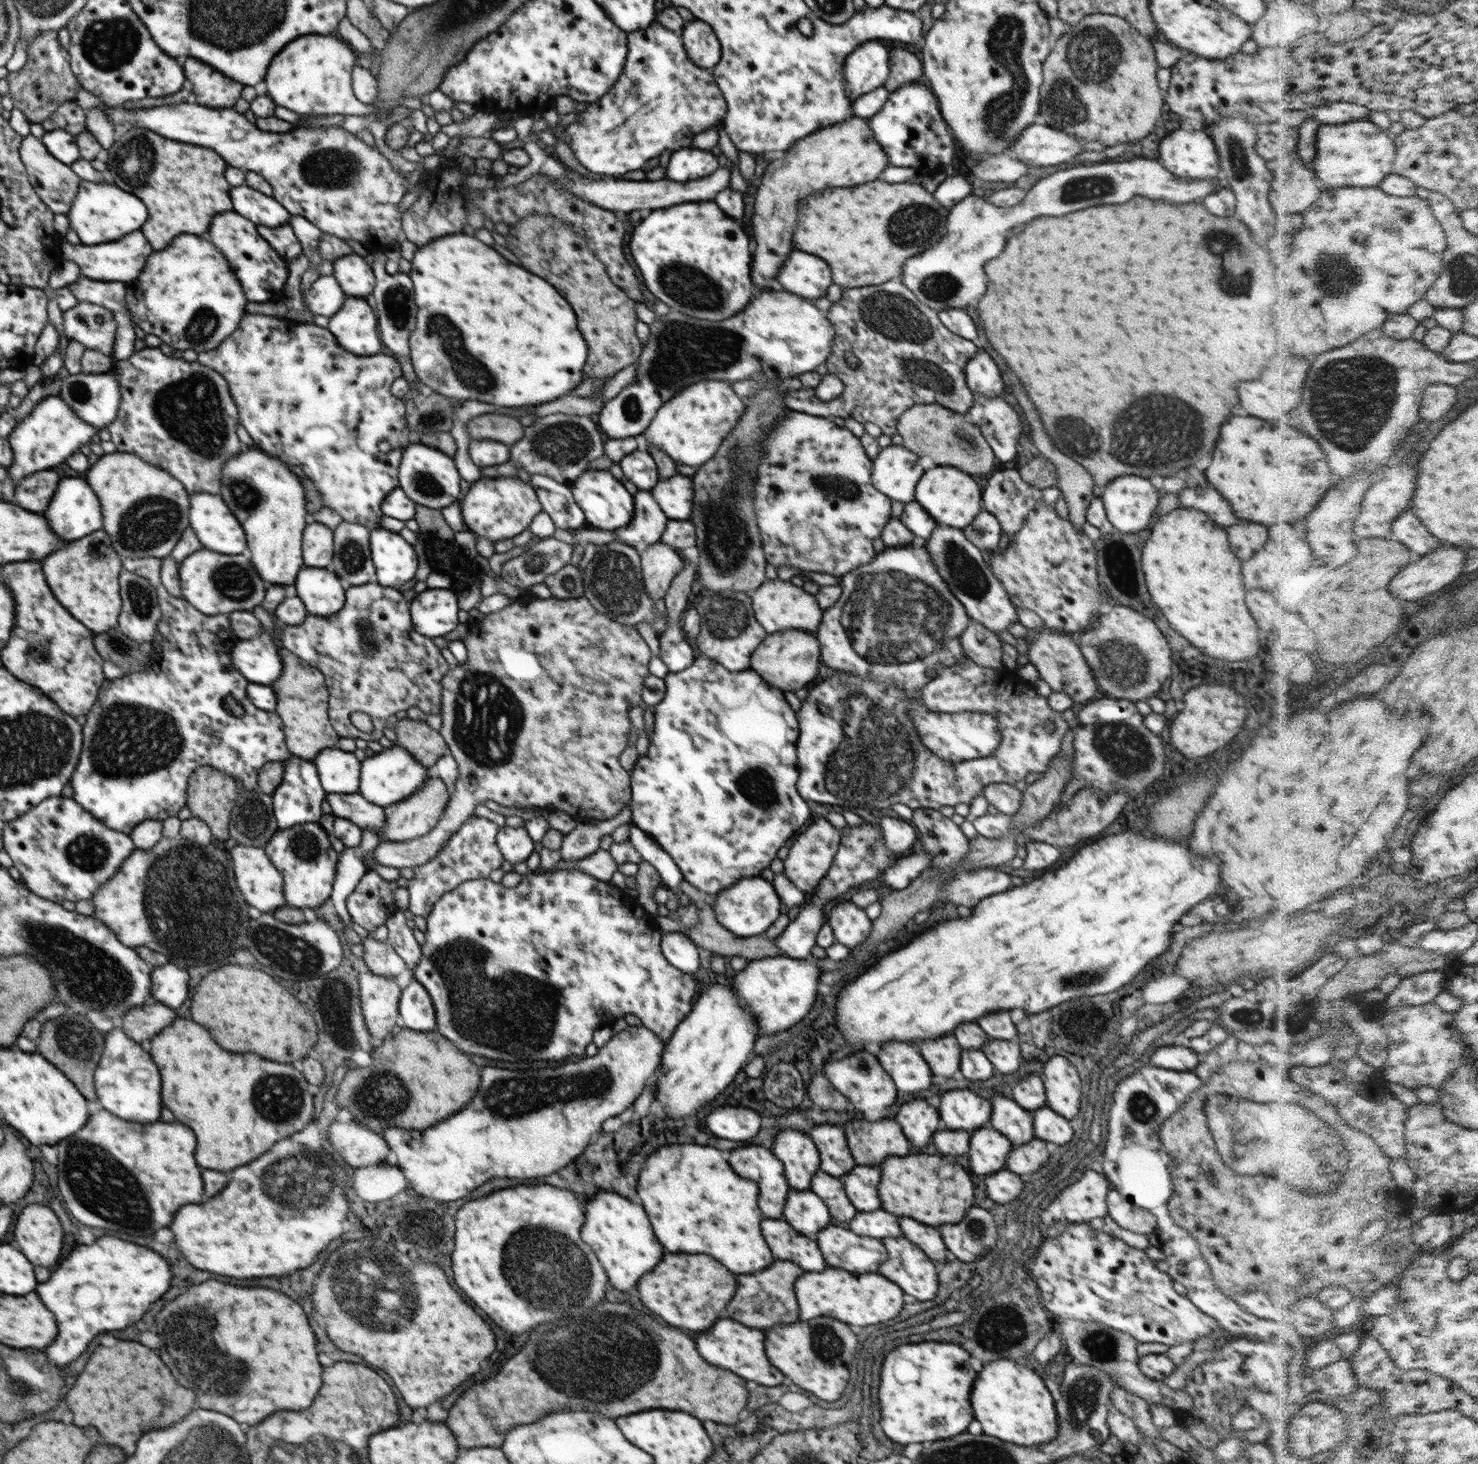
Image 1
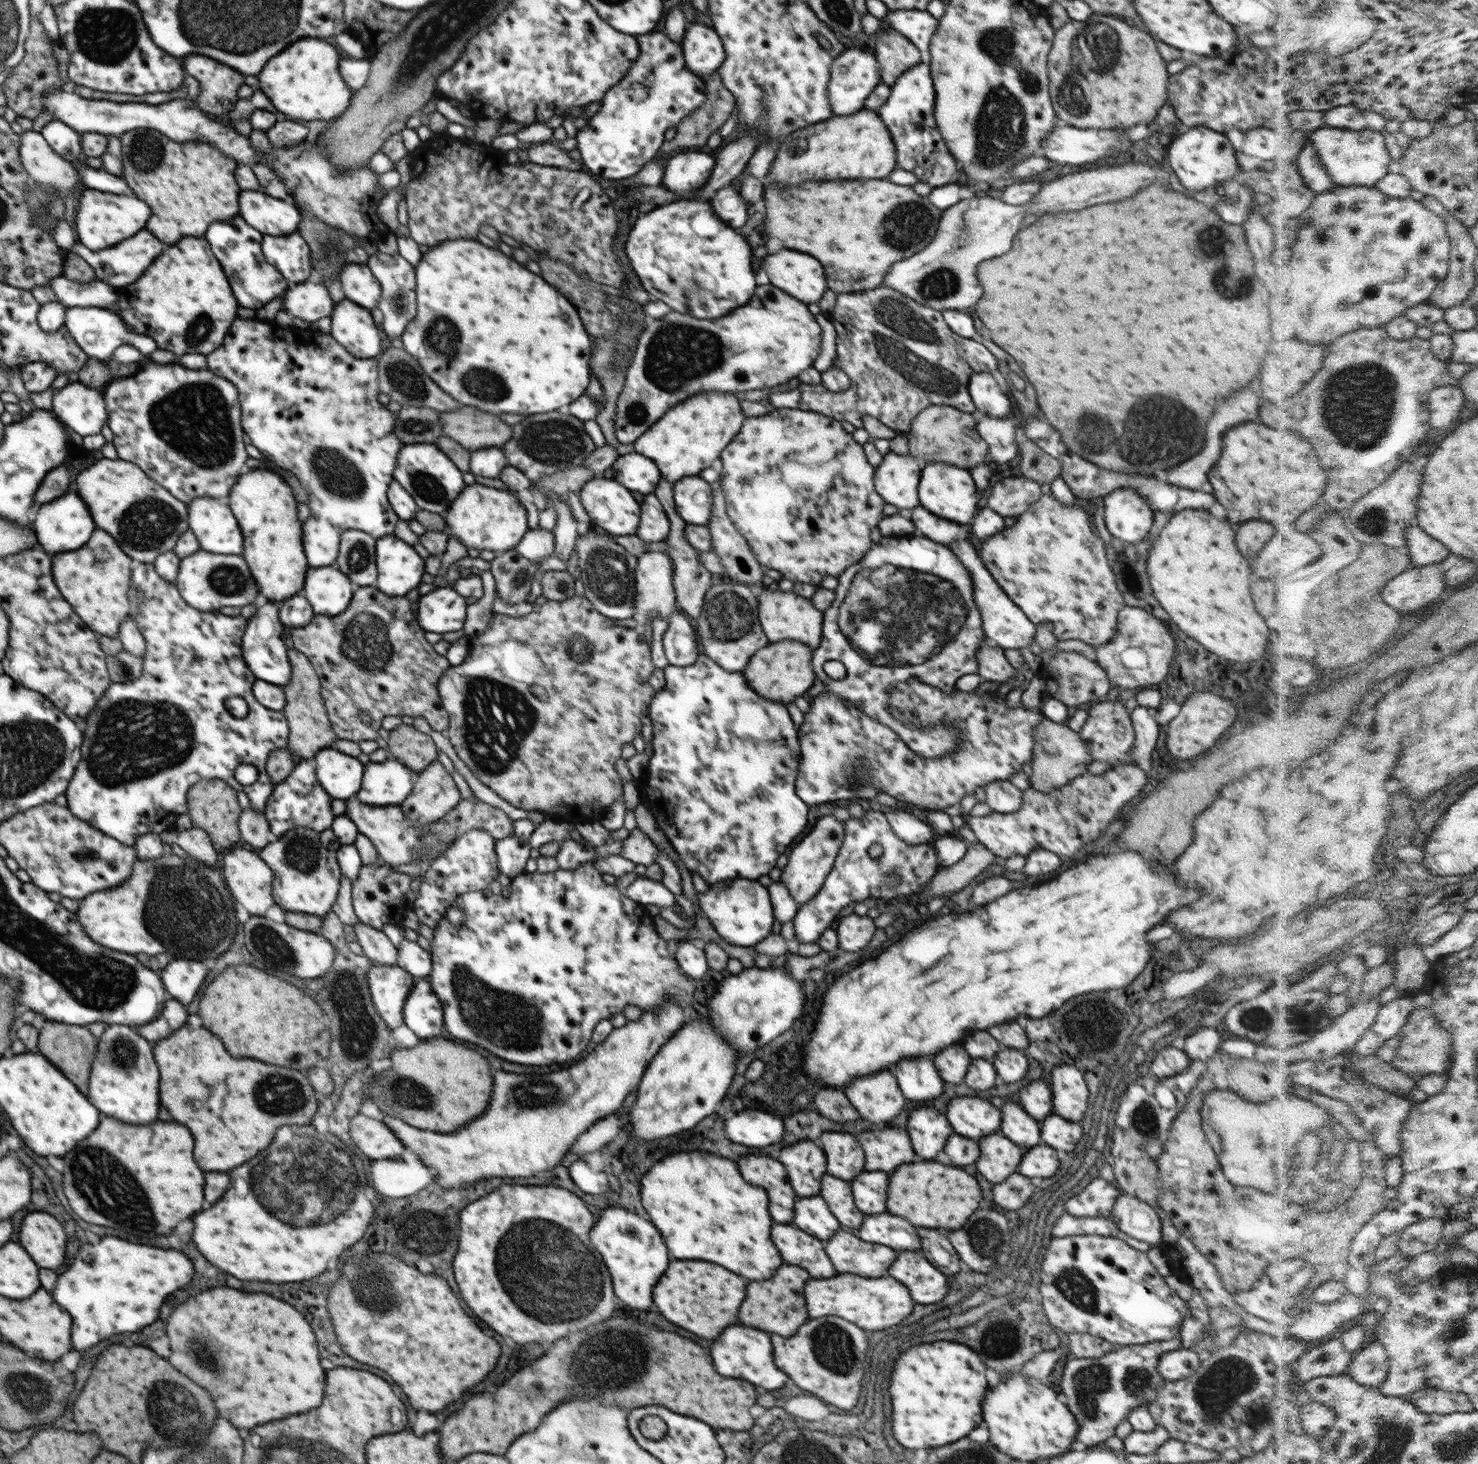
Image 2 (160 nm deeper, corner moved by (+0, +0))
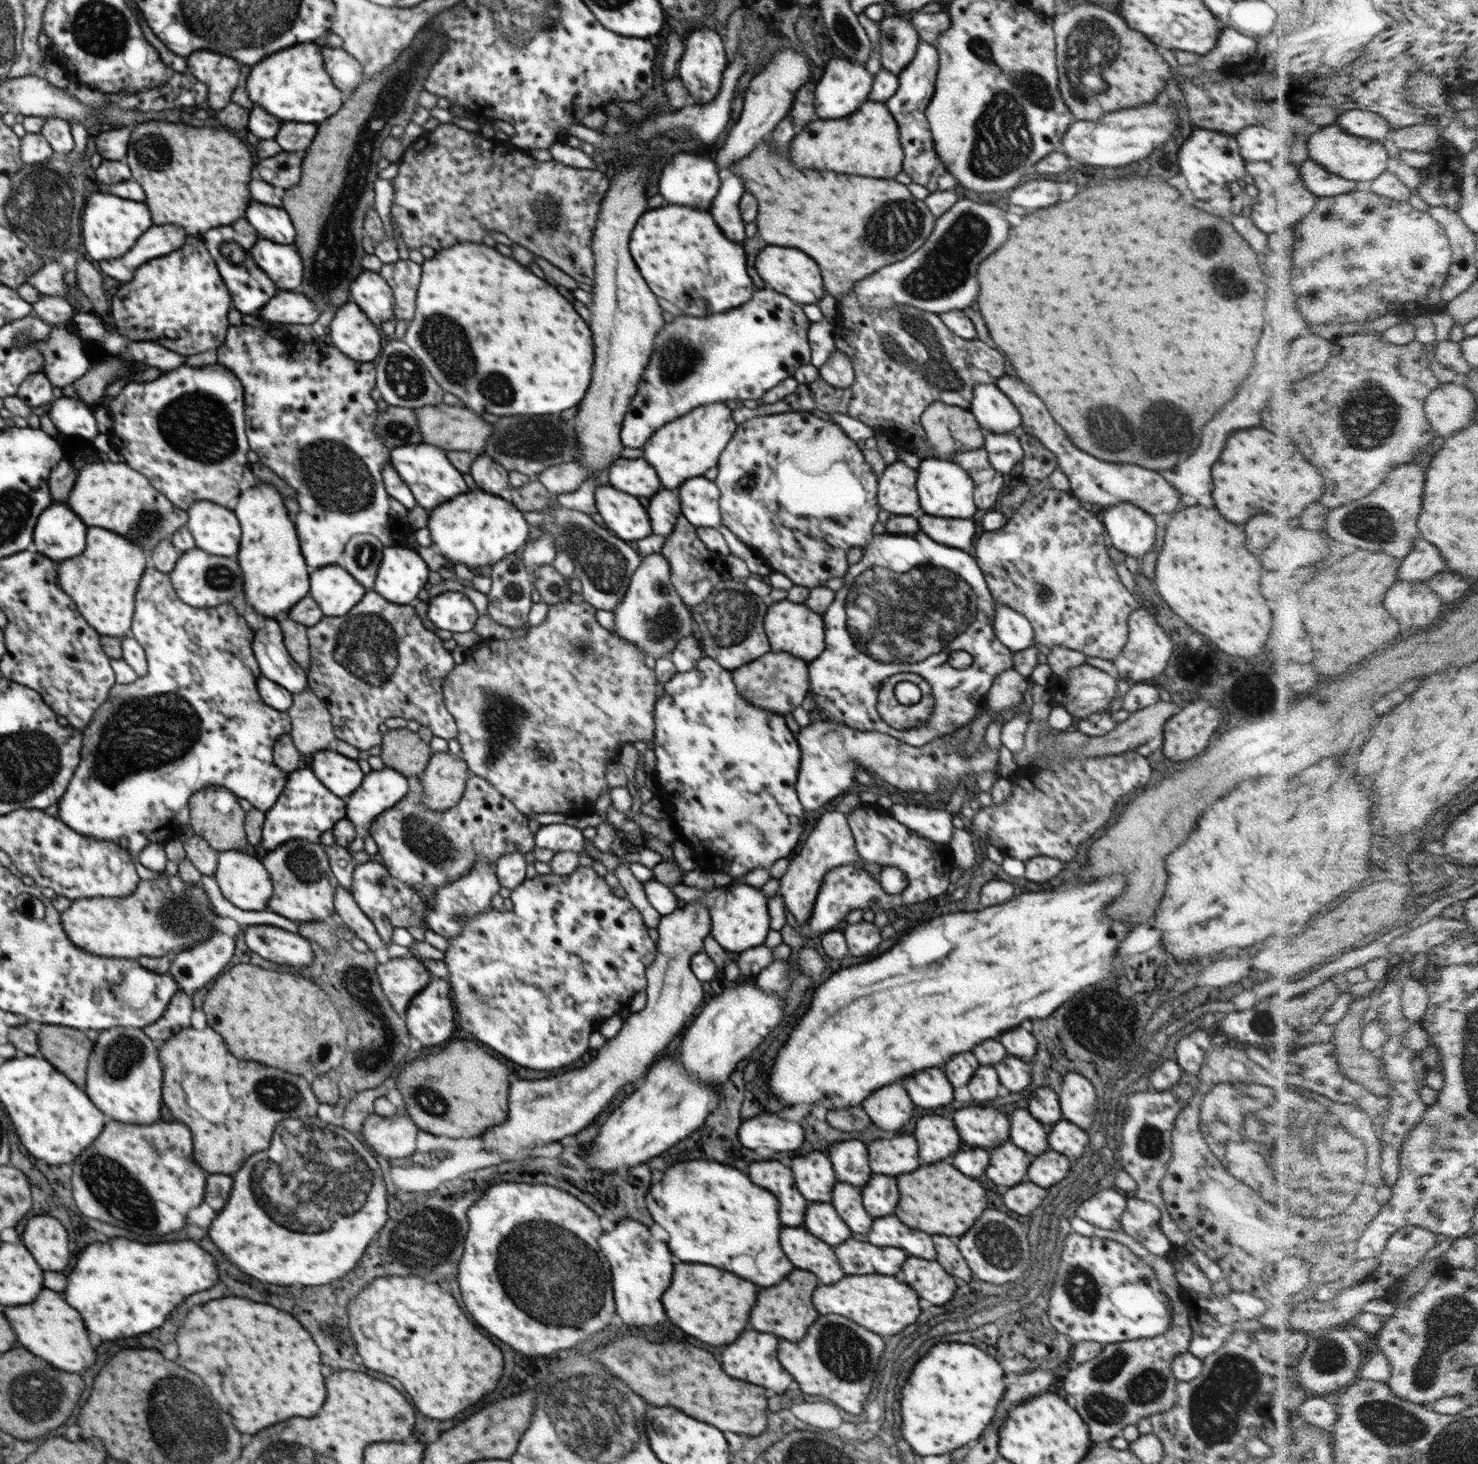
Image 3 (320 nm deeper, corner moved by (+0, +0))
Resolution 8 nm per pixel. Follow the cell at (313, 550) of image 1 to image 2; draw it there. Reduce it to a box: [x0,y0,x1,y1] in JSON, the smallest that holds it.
[206,318,404,568]

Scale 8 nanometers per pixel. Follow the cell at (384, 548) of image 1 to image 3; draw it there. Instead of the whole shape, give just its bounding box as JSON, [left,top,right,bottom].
[375,546,430,604]

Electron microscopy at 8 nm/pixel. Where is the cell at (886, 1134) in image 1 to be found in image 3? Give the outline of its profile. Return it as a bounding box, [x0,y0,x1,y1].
[868,1136,920,1176]

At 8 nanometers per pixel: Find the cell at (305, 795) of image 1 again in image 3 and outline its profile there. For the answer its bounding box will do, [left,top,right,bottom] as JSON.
[261,766,346,852]

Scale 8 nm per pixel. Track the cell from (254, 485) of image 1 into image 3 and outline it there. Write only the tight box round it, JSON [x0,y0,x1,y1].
[236,482,309,618]

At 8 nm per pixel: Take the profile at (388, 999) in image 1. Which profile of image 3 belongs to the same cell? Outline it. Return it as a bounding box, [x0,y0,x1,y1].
[377,956,431,1020]

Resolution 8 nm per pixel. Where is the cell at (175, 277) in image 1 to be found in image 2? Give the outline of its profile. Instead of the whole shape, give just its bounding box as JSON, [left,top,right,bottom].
[115,238,238,354]

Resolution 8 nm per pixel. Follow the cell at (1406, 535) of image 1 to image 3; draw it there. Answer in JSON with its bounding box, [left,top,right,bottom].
[1400,538,1446,582]

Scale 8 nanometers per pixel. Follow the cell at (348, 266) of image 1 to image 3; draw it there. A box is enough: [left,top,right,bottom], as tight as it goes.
[350,270,395,328]

